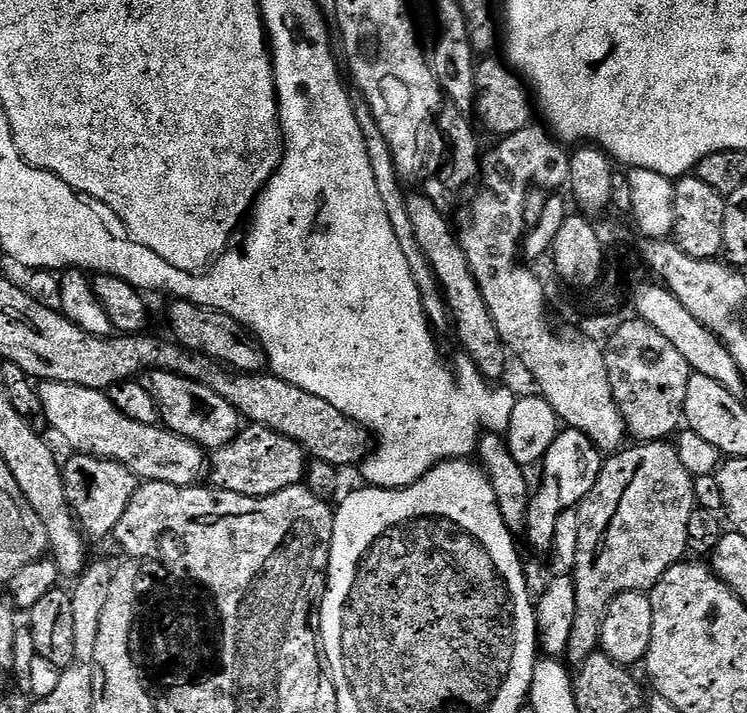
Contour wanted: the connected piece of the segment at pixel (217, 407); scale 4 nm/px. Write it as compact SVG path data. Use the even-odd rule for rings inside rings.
M154 372L147 377L146 383L160 411L163 427L190 442L199 444L205 450L226 446L242 427L242 417L234 410L234 406L230 406L226 398L214 394L214 390L198 382L169 372Z

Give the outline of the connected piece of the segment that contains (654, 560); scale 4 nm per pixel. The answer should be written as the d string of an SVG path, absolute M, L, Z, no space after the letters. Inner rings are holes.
M649 440L637 443L609 455L601 463L598 482L594 490L578 505L580 521L576 524L576 572L571 573L574 582L575 613L574 630L570 634L567 659L580 665L591 652L600 647L602 618L606 606L623 592L648 592L674 565L685 559L689 551L687 530L690 516L698 507L694 494L694 477L682 466L675 443Z

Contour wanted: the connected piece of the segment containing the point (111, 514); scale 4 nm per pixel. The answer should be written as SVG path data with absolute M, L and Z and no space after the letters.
M72 454L69 457L69 460L65 459L62 464L64 490L66 502L72 507L77 525L89 541L104 540L107 536L109 539L115 533L122 514L126 514L130 498L134 498L138 478L126 466L113 460L79 454Z

